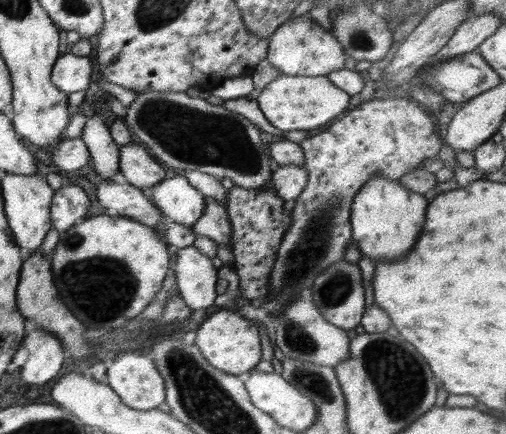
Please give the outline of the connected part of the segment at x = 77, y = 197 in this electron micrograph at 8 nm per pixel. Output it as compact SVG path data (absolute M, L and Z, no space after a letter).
M66 185L54 192L50 204L51 227L56 231L66 231L78 219L86 215L90 208L90 200L86 192L76 185Z

